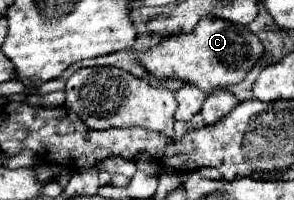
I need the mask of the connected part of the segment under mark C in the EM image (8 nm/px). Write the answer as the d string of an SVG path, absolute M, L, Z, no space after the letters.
M206 17L198 21L194 31L166 35L158 45L136 53L136 57L138 63L154 79L176 77L196 87L202 87L206 93L210 93L218 87L222 89L232 83L240 83L252 69L252 65L262 57L262 53L264 47L260 39L248 27L218 17Z

